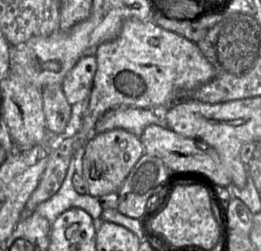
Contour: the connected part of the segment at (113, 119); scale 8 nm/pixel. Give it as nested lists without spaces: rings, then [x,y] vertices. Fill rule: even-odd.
[[[118,106],[107,111],[98,119],[95,125],[95,132],[98,134],[121,128],[140,137],[144,129],[151,124],[167,127],[165,110],[167,108],[164,107],[147,109]]]

